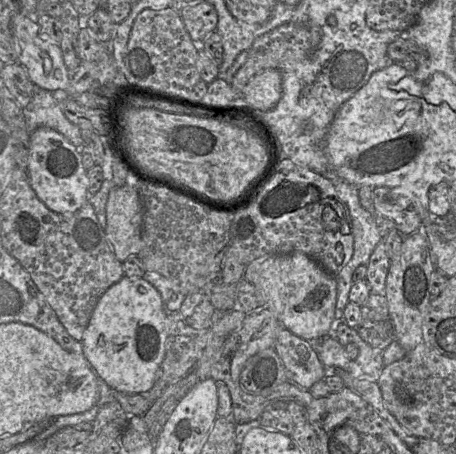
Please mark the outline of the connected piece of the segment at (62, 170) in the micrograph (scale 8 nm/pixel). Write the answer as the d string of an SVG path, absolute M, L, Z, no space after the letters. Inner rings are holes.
M42 126L31 132L27 175L36 196L53 212L73 214L89 200L87 170L80 151L54 129Z

